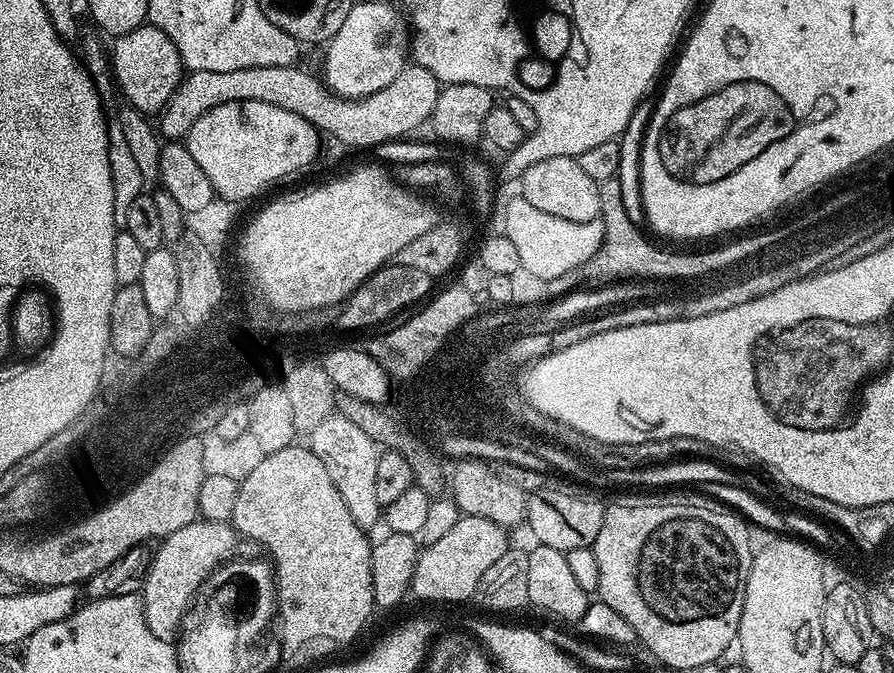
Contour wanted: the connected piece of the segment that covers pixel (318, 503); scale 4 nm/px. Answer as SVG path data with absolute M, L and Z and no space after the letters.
M289 446L277 452L270 452L261 455L261 460L251 465L247 469L247 475L239 481L240 490L238 492L238 502L234 502L234 514L230 521L233 528L241 537L249 536L252 540L257 540L262 547L268 548L267 555L274 562L278 562L280 576L276 580L274 591L279 601L284 604L284 629L288 640L305 640L307 636L340 636L344 640L347 636L361 635L364 623L371 618L374 613L372 604L372 544L367 540L365 529L359 528L350 518L350 510L346 510L346 502L342 502L342 494L334 486L330 474L326 474L326 466L314 455L311 447L296 448Z

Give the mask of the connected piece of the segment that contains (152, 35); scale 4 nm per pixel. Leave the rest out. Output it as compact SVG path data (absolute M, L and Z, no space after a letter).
M145 23L130 30L124 36L115 37L110 57L112 74L117 89L124 94L131 107L143 114L159 113L168 105L168 99L186 75L186 69L174 42L162 34L154 25Z

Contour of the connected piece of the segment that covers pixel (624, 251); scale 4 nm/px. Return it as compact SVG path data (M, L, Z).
M602 182L600 186L600 218L608 224L608 239L604 245L604 252L596 260L589 259L582 262L582 266L574 266L574 270L566 274L558 274L558 278L538 278L538 274L530 274L524 268L510 276L512 293L516 292L513 305L523 308L531 304L550 303L560 296L570 295L576 291L594 291L596 288L606 287L617 281L631 281L628 272L676 272L676 264L684 268L688 260L668 260L668 250L651 244L640 233L641 229L630 222L626 214L626 206L622 206L622 186L620 184L607 184Z

